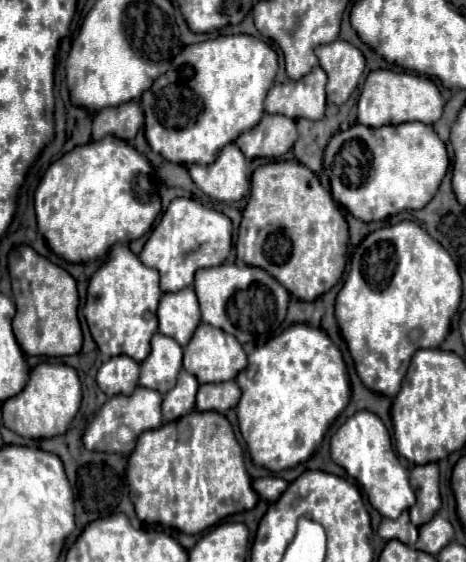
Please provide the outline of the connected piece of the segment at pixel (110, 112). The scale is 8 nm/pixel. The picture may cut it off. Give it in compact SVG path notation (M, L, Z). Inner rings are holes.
M136 100L116 108L104 108L94 116L92 140L100 140L106 134L112 134L120 140L132 142L142 124L144 124L144 112L140 108L140 102Z

